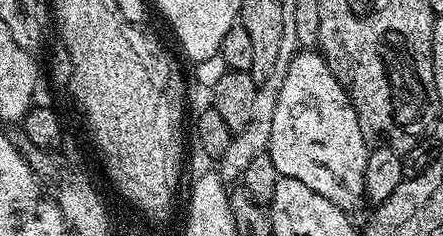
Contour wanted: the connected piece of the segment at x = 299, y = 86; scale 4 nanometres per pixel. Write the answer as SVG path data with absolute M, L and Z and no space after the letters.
M299 51L289 63L289 75L277 98L272 135L266 152L271 155L279 177L301 179L301 183L313 187L313 191L325 195L325 199L346 211L353 210L354 205L364 204L363 176L369 146L361 135L361 123L357 123L349 95L343 90L342 83L333 75L333 71L329 71L322 53Z

